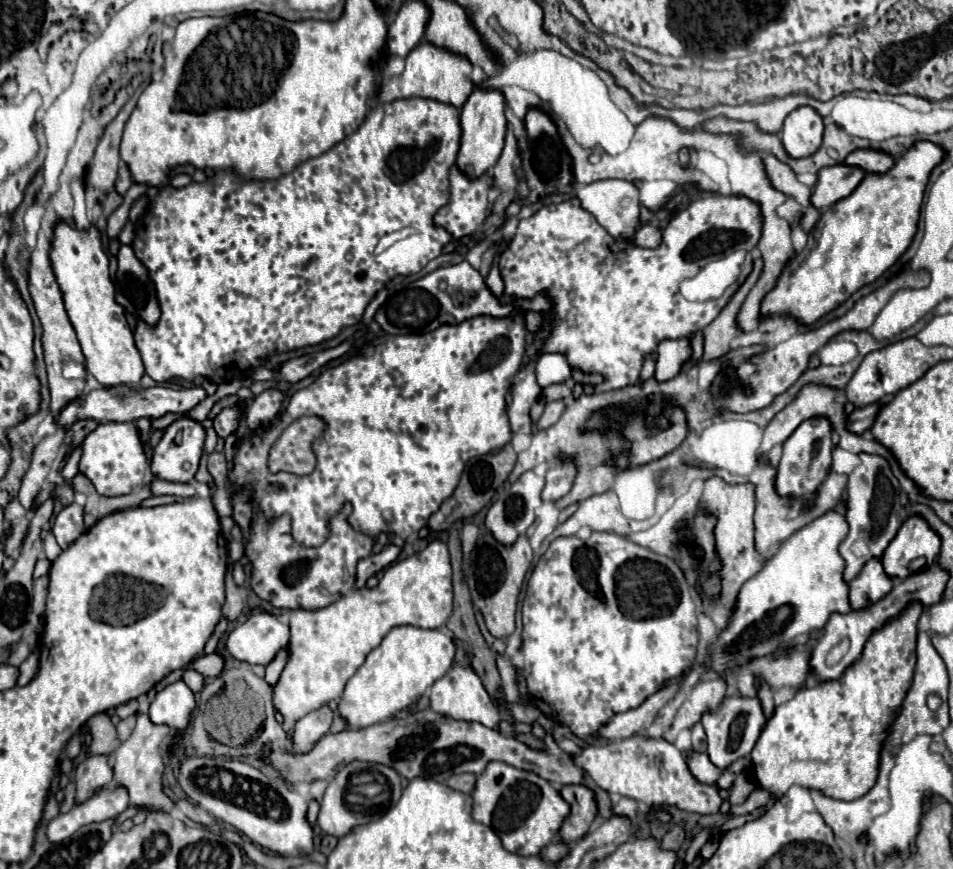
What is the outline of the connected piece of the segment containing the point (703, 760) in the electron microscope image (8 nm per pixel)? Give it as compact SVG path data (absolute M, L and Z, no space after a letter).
M692 751L690 759L688 759L686 763L688 763L692 775L694 775L700 783L714 785L714 783L718 781L718 777L722 775L722 769L714 767L714 765L710 763L710 759L708 759L706 753L696 753L696 751Z

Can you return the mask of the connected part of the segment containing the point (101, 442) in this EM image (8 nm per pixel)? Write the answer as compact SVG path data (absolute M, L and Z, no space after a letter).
M134 421L100 423L92 433L84 437L80 447L82 447L80 473L92 481L98 495L104 495L104 497L126 495L132 489L149 484L155 479L146 461L142 441L138 435L138 427Z

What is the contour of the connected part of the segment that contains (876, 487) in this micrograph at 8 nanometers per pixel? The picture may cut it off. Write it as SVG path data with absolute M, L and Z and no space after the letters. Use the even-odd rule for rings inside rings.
M860 453L860 459L862 459L862 463L848 475L848 487L846 487L846 505L848 505L850 533L840 543L840 555L846 561L846 571L844 571L844 579L846 581L852 581L868 559L880 557L884 553L884 549L888 547L888 543L894 539L894 535L900 529L900 525L902 525L898 513L894 511L896 497L900 497L900 483L898 483L898 479L892 473L890 461L886 457L870 455L870 453ZM864 527L872 527L874 529L876 541L870 545L870 555L868 557L856 557L850 551L850 545L858 539L858 535L862 533Z

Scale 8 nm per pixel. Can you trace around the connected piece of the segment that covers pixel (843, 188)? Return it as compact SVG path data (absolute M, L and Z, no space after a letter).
M836 163L818 171L818 183L812 193L812 203L818 209L830 207L836 201L848 197L858 183L866 177L864 169L856 169L844 163Z

